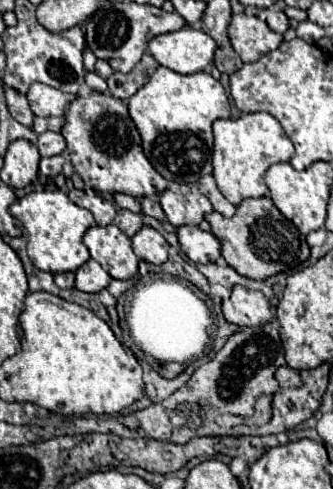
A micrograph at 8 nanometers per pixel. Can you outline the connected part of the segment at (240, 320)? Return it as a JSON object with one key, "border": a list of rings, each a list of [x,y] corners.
{"border":[[[234,285],[228,301],[222,303],[226,321],[238,327],[256,327],[266,325],[274,319],[272,307],[262,291],[250,291],[242,285]]]}

